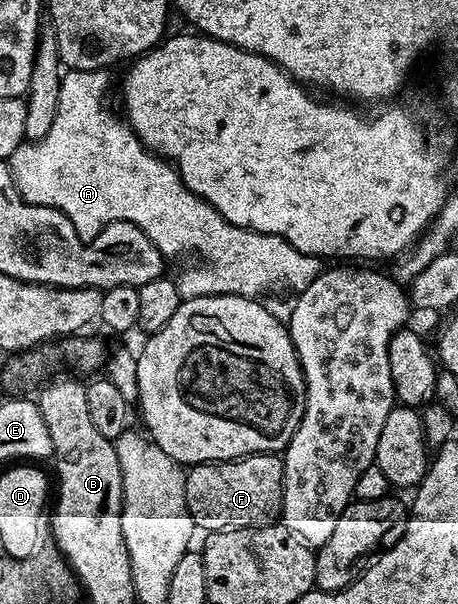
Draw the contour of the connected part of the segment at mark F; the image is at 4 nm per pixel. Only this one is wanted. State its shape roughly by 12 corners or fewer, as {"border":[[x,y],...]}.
{"border":[[280,453],[202,462],[185,503],[205,532],[281,518]]}

